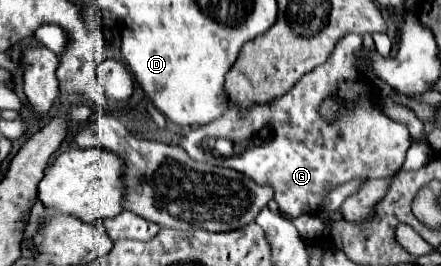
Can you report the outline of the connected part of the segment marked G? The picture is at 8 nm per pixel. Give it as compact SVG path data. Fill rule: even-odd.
M346 34L346 38L338 40L330 58L322 66L304 74L288 90L288 94L284 94L282 98L276 98L268 106L254 106L244 116L236 108L230 108L222 118L192 130L182 140L182 148L190 154L190 158L214 164L214 140L228 138L234 146L234 152L228 158L220 158L220 166L226 166L226 168L232 168L240 174L246 174L256 184L272 186L274 200L280 206L280 210L288 212L294 218L300 216L300 214L320 212L322 202L328 196L328 192L334 190L336 186L356 178L356 176L384 178L384 176L394 174L404 164L404 156L406 156L406 150L410 148L412 140L410 140L410 134L408 134L406 126L396 124L394 120L386 118L382 112L376 110L374 102L376 102L378 94L372 92L372 84L362 82L364 78L354 74L354 70L350 70L350 50L356 50L358 46L362 46L362 36ZM328 96L340 98L342 104L344 104L344 112L334 124L328 124L318 114L318 108L320 108L322 100L328 98Z

